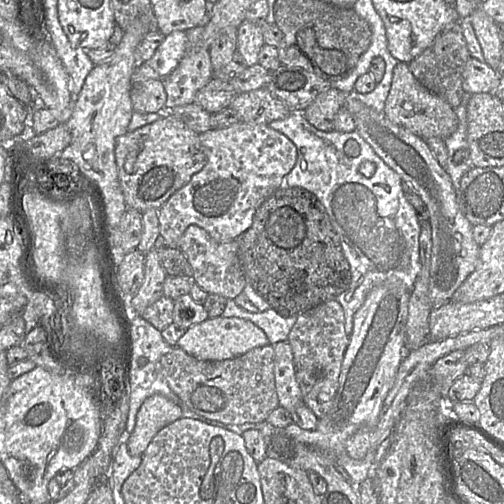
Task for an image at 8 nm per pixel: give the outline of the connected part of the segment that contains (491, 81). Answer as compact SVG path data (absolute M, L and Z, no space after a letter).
M470 57L462 70L462 87L470 94L494 93L500 82L497 71L485 61Z

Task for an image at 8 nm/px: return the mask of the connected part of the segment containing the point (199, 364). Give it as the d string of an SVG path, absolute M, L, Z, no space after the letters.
M268 344L234 359L201 361L178 346L159 360L160 372L171 390L192 412L225 424L260 424L279 406L274 378L274 349Z

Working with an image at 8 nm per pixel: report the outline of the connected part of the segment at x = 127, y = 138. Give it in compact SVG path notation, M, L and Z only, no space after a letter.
M166 114L153 123L116 138L114 153L125 202L128 208L140 212L149 208L159 209L207 162L199 134L178 118Z

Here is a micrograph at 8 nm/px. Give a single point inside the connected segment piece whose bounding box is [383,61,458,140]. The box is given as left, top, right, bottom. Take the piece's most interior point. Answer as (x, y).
(409, 104)

